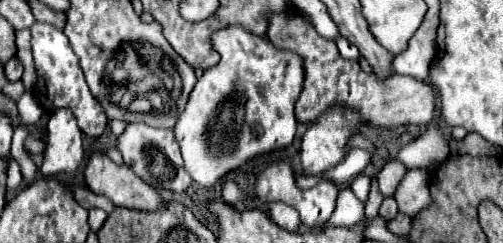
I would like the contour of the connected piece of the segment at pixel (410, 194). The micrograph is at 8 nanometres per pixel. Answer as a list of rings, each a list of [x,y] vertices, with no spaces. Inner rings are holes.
[[[410,168],[400,180],[394,192],[394,200],[398,204],[398,210],[408,216],[416,216],[416,212],[426,208],[426,204],[430,204],[430,194],[428,176],[424,174],[424,170]]]

